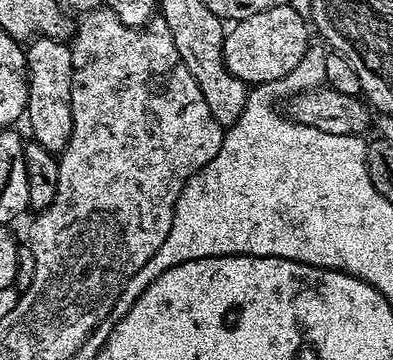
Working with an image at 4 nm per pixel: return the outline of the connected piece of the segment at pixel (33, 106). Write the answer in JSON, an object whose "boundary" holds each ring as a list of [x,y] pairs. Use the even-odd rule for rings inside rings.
{"boundary":[[[60,39],[29,40],[26,70],[30,92],[26,98],[25,122],[28,121],[33,142],[54,154],[66,148],[72,131],[72,53],[71,44]]]}

